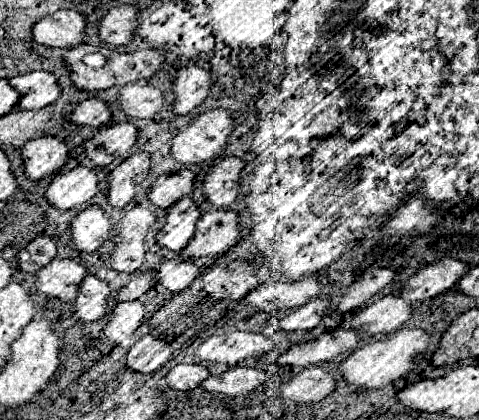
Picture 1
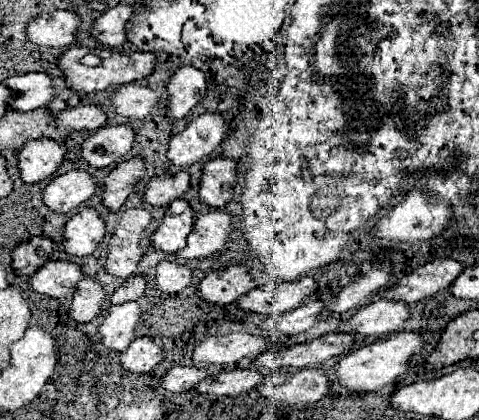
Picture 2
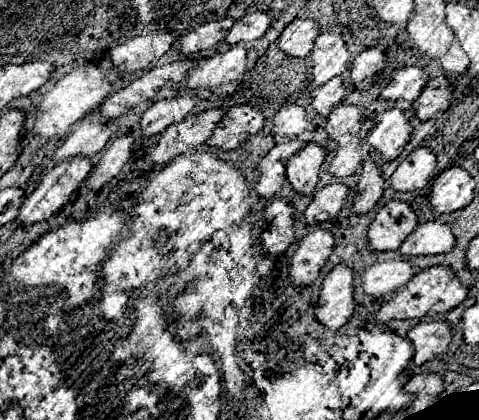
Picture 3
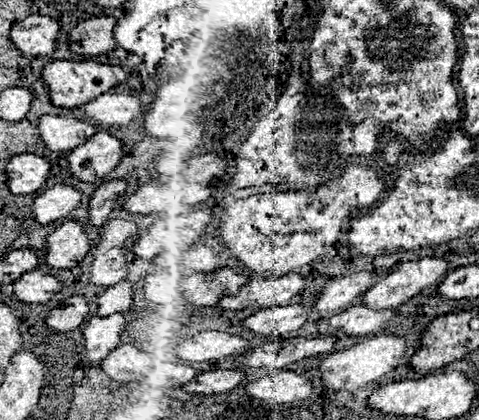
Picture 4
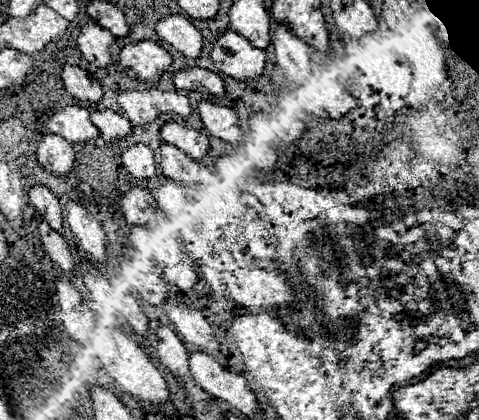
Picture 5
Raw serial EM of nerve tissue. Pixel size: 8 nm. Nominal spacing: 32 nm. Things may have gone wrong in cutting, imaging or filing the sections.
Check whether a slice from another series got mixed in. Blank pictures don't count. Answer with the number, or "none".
none

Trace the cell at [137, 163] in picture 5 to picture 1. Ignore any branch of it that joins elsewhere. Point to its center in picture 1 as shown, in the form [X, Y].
[176, 276]

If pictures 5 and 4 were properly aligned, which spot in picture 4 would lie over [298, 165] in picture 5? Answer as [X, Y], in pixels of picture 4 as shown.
[222, 139]

